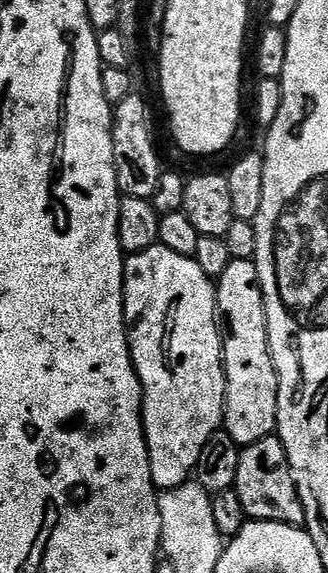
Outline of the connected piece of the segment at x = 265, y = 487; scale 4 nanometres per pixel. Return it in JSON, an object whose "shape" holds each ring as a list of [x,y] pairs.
{"shape":[[[280,436],[264,437],[259,439],[259,443],[251,443],[241,449],[235,488],[239,499],[243,502],[246,518],[304,526],[305,508],[299,499],[297,484],[289,466],[289,456]]]}

